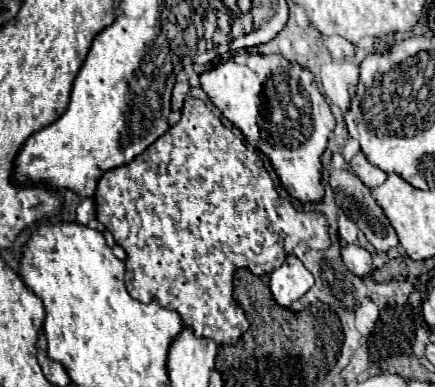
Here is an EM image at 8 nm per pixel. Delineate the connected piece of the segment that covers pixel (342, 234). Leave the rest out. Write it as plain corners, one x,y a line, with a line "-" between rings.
341,212
339,214
339,238
343,242
349,242
349,244
355,244
357,242
357,224
349,218
347,212

